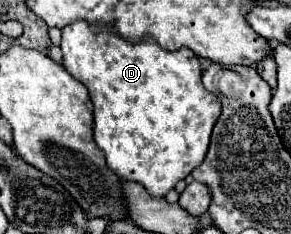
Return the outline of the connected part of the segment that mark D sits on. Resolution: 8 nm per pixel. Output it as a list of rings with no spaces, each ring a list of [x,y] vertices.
[[[75,21],[67,27],[63,27],[63,39],[61,39],[61,51],[63,51],[63,67],[77,79],[81,81],[87,89],[89,89],[89,97],[91,97],[91,103],[93,103],[93,139],[97,143],[97,147],[105,153],[105,161],[107,161],[107,167],[117,173],[121,179],[127,179],[127,181],[137,181],[141,183],[147,193],[151,193],[153,197],[165,197],[177,181],[185,179],[197,165],[201,165],[201,161],[205,159],[207,155],[207,147],[209,147],[209,137],[211,137],[211,129],[215,125],[215,119],[219,117],[219,99],[215,99],[215,95],[211,95],[209,91],[205,91],[203,83],[201,83],[201,63],[197,59],[197,55],[191,51],[191,49],[177,49],[177,51],[165,51],[161,49],[155,41],[143,41],[139,45],[133,45],[133,43],[127,43],[123,41],[121,37],[117,37],[113,31],[109,29],[101,29],[101,27],[95,27],[95,25],[89,25],[89,23],[83,23],[83,21]]]

